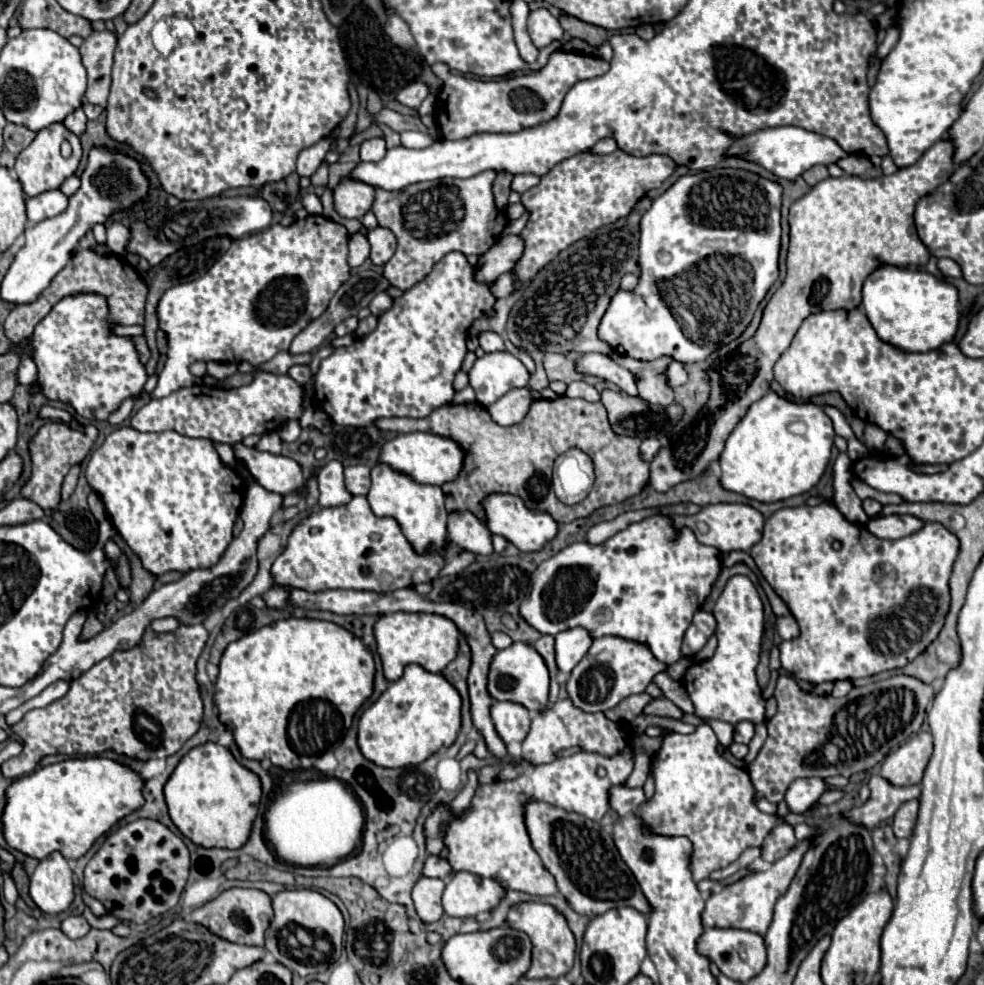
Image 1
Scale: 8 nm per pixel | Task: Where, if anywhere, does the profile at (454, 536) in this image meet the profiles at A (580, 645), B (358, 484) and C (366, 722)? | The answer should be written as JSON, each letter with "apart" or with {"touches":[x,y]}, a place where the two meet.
{"A":"apart","B":"apart","C":"apart"}

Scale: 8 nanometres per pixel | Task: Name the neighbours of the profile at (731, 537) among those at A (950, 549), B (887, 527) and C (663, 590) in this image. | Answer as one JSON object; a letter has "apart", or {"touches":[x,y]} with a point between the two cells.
{"A":{"touches":[761,536]},"B":"apart","C":{"touches":[698,539]}}

